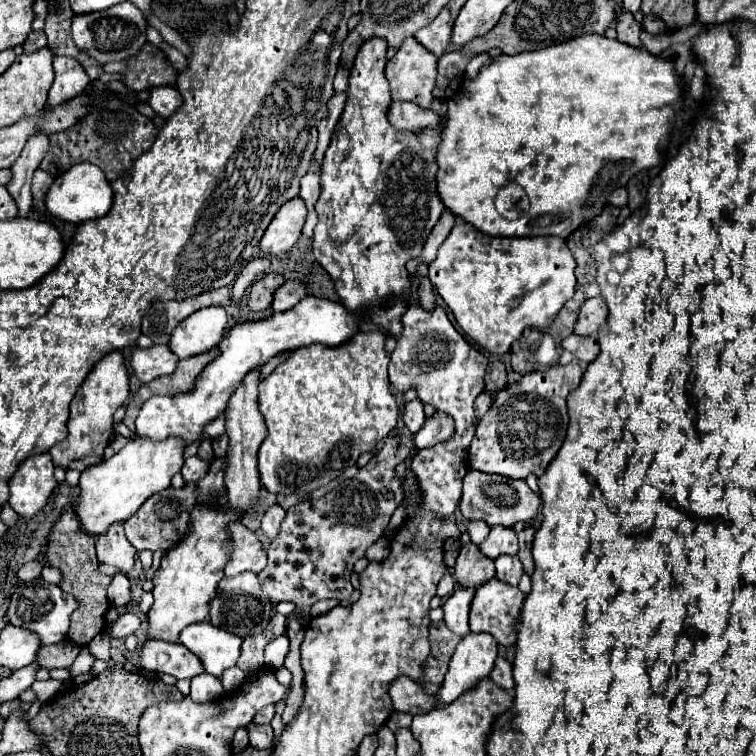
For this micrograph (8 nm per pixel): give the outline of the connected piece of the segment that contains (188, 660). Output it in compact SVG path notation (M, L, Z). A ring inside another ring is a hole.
M149 640L139 648L139 658L143 670L163 672L175 678L191 680L203 672L203 666L199 668L199 658L185 650L185 646L163 640Z

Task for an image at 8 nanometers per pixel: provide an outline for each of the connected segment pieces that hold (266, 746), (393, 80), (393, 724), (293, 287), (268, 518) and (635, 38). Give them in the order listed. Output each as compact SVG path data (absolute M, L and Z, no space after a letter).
M249 724L247 726L247 732L249 732L249 738L251 738L251 746L257 748L257 750L271 750L273 748L273 728L267 724L267 726L257 726L257 724Z
M413 36L407 38L397 54L387 62L385 76L389 80L393 100L409 100L421 108L431 108L437 58L425 50L425 46L419 46Z
M395 712L391 718L389 718L389 722L387 722L387 726L389 726L389 730L391 732L397 732L397 730L401 730L401 728L409 728L411 726L411 714L401 714L401 712Z
M289 280L285 282L277 292L275 292L275 298L273 298L273 310L275 312L285 312L285 310L291 310L301 298L307 296L307 284L305 282L299 282L299 280Z
M275 504L275 506L271 506L267 512L265 512L265 516L263 516L263 520L261 520L261 530L263 530L263 534L267 536L267 540L273 540L277 534L279 534L279 526L281 526L281 520L285 518L285 510L279 506L279 504Z
M623 12L621 16L617 16L617 40L635 48L641 48L639 42L639 34L641 34L641 26L637 24L637 20L633 18L633 14Z

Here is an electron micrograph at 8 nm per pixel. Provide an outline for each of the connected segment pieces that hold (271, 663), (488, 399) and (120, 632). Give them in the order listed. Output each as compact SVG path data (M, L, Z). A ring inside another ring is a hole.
M279 636L273 642L267 644L265 648L265 656L267 656L267 666L269 668L281 668L283 660L287 656L287 648L289 648L289 638L287 636Z
M483 390L483 392L477 396L477 400L475 400L475 412L477 412L477 418L481 418L481 416L489 410L491 402L493 402L493 396L491 396L491 392L487 392L487 390Z
M127 612L127 614L123 614L121 618L117 618L115 624L111 624L111 632L109 632L109 634L117 636L117 638L125 638L125 636L133 634L133 632L139 628L139 624L141 624L139 616Z

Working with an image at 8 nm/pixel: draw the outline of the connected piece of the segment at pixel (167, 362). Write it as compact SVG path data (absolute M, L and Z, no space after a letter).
M151 346L151 348L135 348L131 354L131 368L135 376L147 384L153 378L167 376L175 372L179 358L171 352L169 346Z

